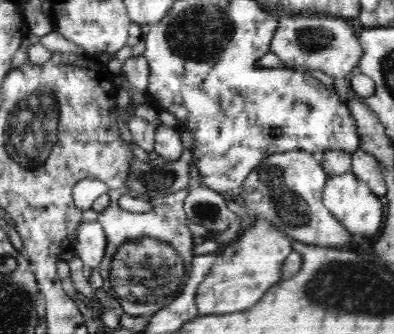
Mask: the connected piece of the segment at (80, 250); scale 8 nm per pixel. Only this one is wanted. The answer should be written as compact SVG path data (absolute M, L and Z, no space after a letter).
M83 222L78 227L73 249L79 259L92 269L97 267L106 253L106 231L99 222Z

